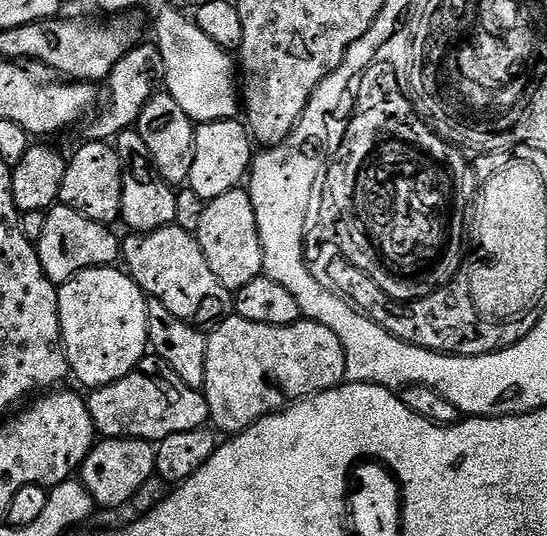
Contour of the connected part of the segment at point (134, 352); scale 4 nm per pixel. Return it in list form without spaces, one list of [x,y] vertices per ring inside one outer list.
[[[99,266],[95,270],[83,270],[76,278],[70,278],[69,281],[62,283],[58,287],[59,291],[59,319],[61,320],[61,332],[63,333],[63,347],[67,353],[67,365],[70,373],[75,374],[75,378],[86,388],[96,386],[108,386],[117,380],[121,380],[129,372],[133,372],[139,365],[139,361],[148,353],[149,343],[147,341],[147,300],[148,297],[143,293],[143,289],[131,279],[130,274],[115,266]]]

